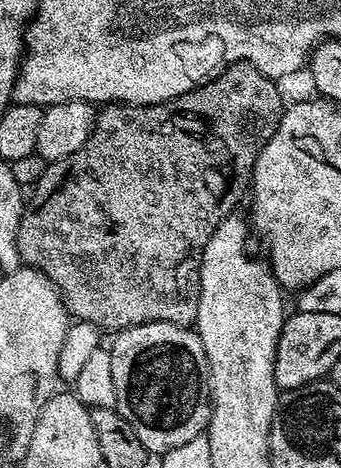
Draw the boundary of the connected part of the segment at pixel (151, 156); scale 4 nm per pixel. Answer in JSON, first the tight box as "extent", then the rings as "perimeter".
{"extent":[17,64,286,330],"perimeter":[[[233,64],[225,68],[217,80],[211,80],[209,84],[203,84],[201,88],[168,100],[165,104],[133,107],[132,120],[118,125],[113,132],[108,132],[105,136],[93,135],[92,139],[82,146],[82,150],[70,154],[64,160],[51,161],[34,185],[36,205],[33,208],[31,205],[21,218],[20,229],[17,232],[17,250],[20,251],[21,261],[27,267],[43,272],[56,285],[65,306],[76,320],[85,320],[101,330],[133,328],[150,322],[195,325],[200,301],[200,263],[206,250],[206,242],[210,242],[210,234],[214,234],[217,226],[237,211],[236,203],[243,196],[245,199],[252,183],[252,171],[258,154],[268,146],[270,138],[275,136],[278,130],[286,100],[280,97],[280,92],[276,88],[279,88],[277,81],[262,74],[252,64]]]}

